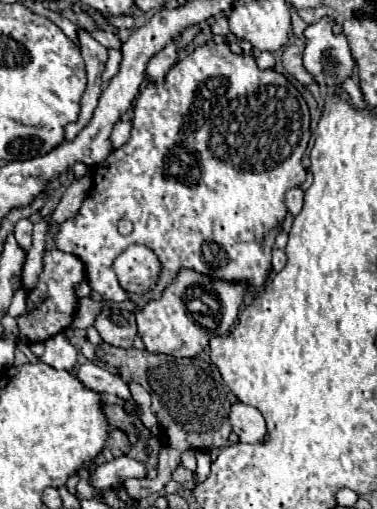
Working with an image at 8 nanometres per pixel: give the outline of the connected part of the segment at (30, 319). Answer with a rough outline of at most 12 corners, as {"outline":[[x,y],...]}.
{"outline":[[45,250],[19,334],[45,342],[71,324],[85,266]]}

